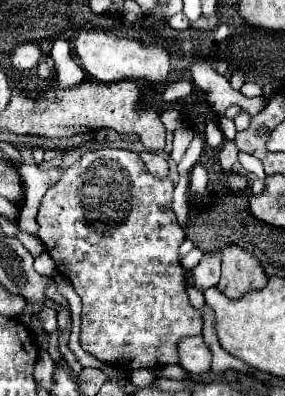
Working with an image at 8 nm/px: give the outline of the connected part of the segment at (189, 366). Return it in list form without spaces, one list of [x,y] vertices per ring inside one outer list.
[[[203,336],[183,338],[179,342],[179,356],[181,356],[181,366],[189,374],[201,376],[211,370],[211,350],[205,344]]]

